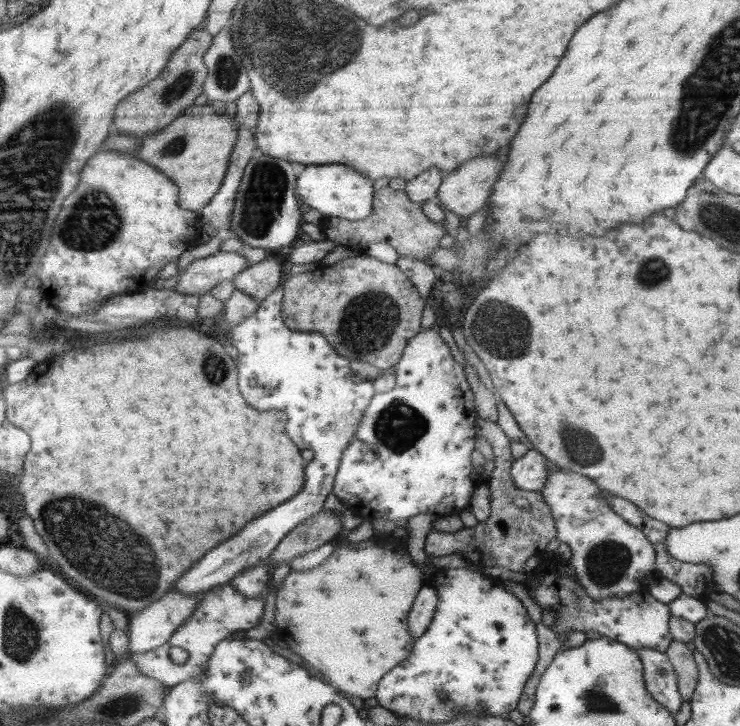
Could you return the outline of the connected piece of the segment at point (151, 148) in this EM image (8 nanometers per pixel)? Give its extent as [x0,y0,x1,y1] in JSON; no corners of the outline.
[130,103,238,213]

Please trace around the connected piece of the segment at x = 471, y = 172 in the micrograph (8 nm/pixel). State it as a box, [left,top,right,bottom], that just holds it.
[436,154,506,217]

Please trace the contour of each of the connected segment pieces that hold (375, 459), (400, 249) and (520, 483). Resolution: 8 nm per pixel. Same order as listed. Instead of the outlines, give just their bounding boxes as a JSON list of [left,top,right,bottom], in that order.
[[333,327,479,523],[321,187,448,260],[509,448,549,491]]

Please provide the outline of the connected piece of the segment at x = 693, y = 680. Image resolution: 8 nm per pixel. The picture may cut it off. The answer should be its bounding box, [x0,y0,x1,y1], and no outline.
[666,640,699,702]

